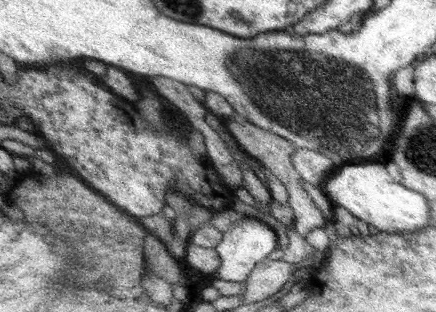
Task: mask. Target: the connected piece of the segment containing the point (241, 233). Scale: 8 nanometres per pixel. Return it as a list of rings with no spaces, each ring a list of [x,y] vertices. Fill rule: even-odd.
[[[254,217],[241,218],[239,222],[235,222],[231,231],[226,233],[223,243],[216,249],[223,264],[215,277],[228,282],[245,284],[253,270],[256,270],[261,262],[268,260],[269,256],[279,248],[279,243],[284,244],[285,241],[280,239],[277,229]]]

